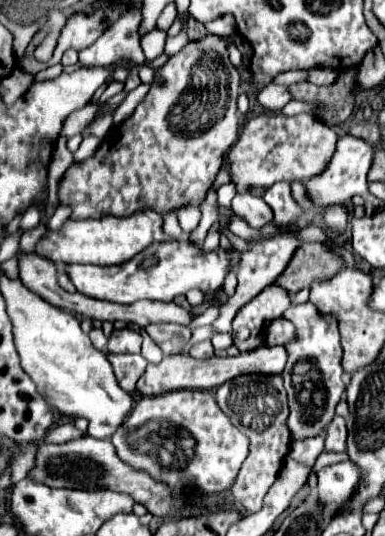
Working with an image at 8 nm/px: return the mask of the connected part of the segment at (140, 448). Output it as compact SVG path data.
M192 390L192 392L166 392L164 396L144 396L144 398L134 406L134 410L132 410L132 414L128 416L128 420L124 422L124 426L112 436L112 444L114 444L118 456L120 456L124 462L128 462L128 464L134 466L134 468L146 470L146 472L152 474L156 480L162 480L162 482L170 484L176 494L184 494L186 488L192 488L194 492L200 492L200 494L218 494L218 492L230 490L230 486L232 486L232 482L234 482L234 478L236 478L236 474L238 474L238 470L240 470L240 466L242 466L242 462L244 462L244 458L248 456L248 438L246 438L244 434L240 434L240 432L232 426L232 422L228 420L228 416L218 408L212 392L200 392L200 390Z

